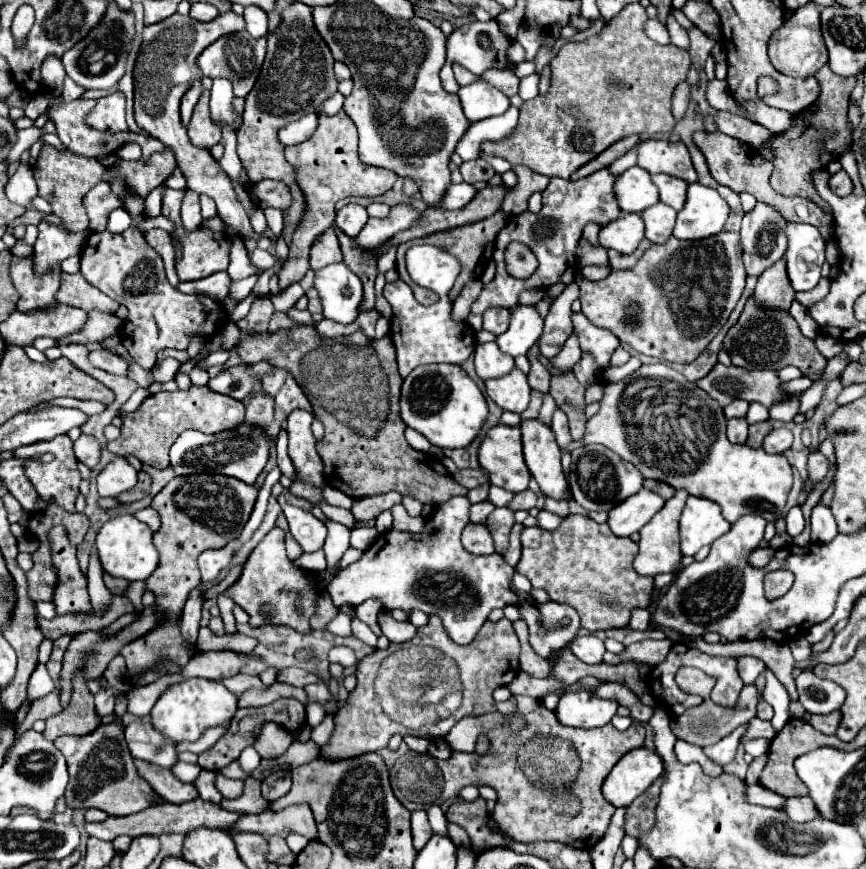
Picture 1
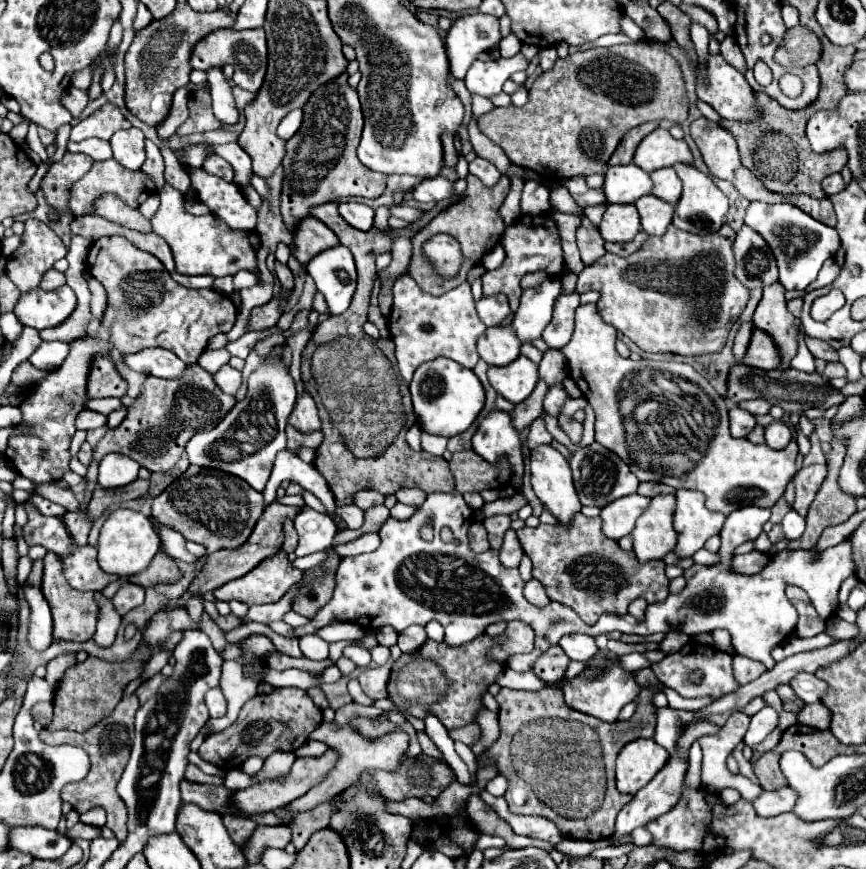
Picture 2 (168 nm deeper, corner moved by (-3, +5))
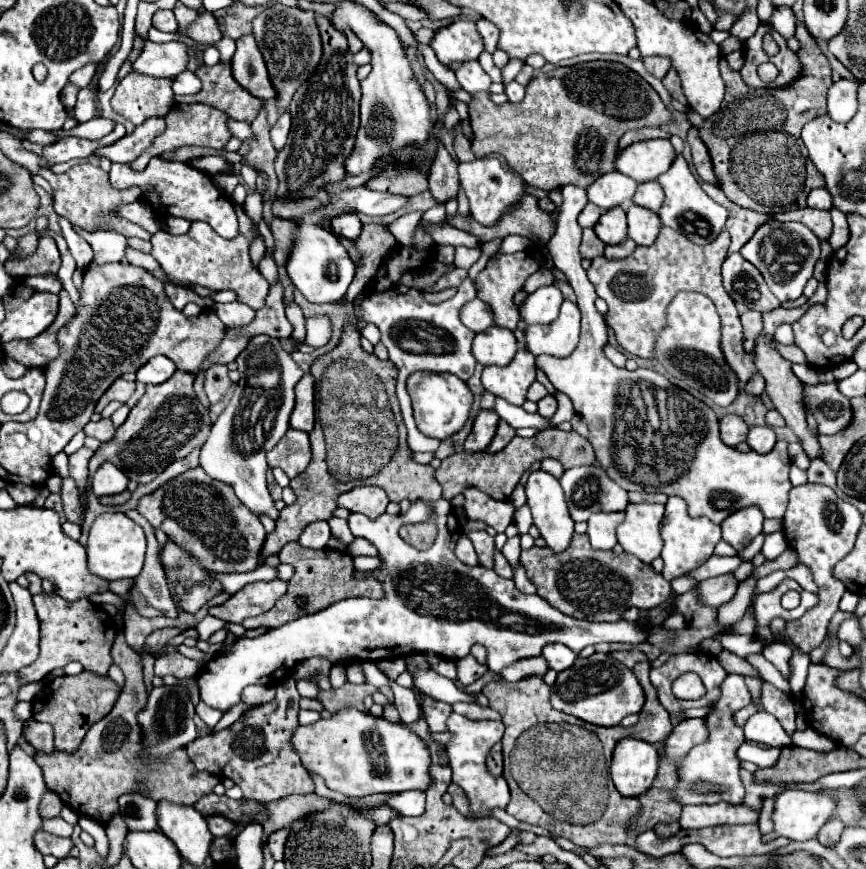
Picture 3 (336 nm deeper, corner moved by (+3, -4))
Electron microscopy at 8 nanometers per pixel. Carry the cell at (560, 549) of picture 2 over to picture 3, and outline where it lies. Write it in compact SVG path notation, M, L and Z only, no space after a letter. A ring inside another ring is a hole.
M574 532L570 546L560 554L548 550L548 546L532 546L530 550L522 550L520 564L524 566L528 578L536 584L540 598L566 616L582 620L616 622L630 606L652 610L666 602L672 594L670 584L662 578L662 574L654 572L650 564L640 562L636 556L626 552L616 556L614 552L594 550L588 534L578 532Z

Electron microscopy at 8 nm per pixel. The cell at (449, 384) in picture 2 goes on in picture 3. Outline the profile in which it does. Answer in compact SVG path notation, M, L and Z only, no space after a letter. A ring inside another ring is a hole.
M416 372L408 378L408 394L412 398L414 418L418 424L418 430L426 436L444 440L456 432L460 432L470 416L470 408L474 402L474 394L466 386L464 380L460 380L454 374L448 372Z

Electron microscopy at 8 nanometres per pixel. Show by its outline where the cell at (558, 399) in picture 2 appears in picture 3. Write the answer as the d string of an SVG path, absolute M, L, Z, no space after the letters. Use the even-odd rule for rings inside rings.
M544 396L540 402L538 402L538 414L540 416L546 416L546 418L552 418L556 412L556 398L554 396Z

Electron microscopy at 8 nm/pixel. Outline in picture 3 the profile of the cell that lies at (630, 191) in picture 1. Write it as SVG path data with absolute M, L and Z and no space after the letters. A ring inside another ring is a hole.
M618 170L600 176L592 186L588 186L588 200L600 206L602 210L610 210L616 206L626 206L632 202L636 194L638 182Z

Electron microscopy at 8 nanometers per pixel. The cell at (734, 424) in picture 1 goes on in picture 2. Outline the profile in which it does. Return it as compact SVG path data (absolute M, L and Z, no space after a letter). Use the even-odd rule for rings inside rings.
M740 407L730 409L730 431L734 437L746 437L756 427L756 417Z

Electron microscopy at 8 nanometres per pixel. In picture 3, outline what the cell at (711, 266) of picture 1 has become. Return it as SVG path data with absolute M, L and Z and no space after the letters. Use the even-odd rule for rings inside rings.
M662 228L652 246L638 246L634 254L630 254L624 260L608 260L604 256L594 258L588 270L588 280L594 284L596 294L608 304L608 314L604 316L604 320L606 326L614 330L618 344L632 356L652 358L658 334L664 330L668 318L666 310L672 298L678 292L698 292L714 302L722 322L720 350L728 366L738 376L738 380L746 384L748 378L752 378L752 374L756 372L756 366L754 354L746 354L742 348L742 324L736 304L722 288L720 266L728 256L728 246L730 246L728 230L722 230L712 244L696 246L680 232Z

